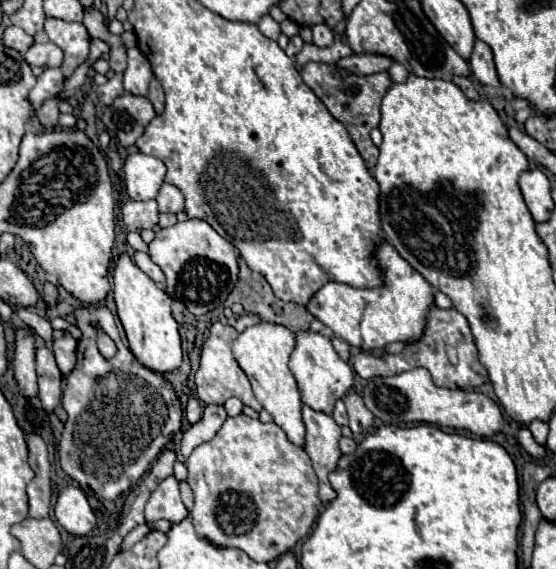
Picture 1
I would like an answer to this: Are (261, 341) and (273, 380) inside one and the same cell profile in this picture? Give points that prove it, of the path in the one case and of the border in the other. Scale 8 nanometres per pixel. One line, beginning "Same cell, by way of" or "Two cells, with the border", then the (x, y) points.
Same cell, by way of (272, 372)

